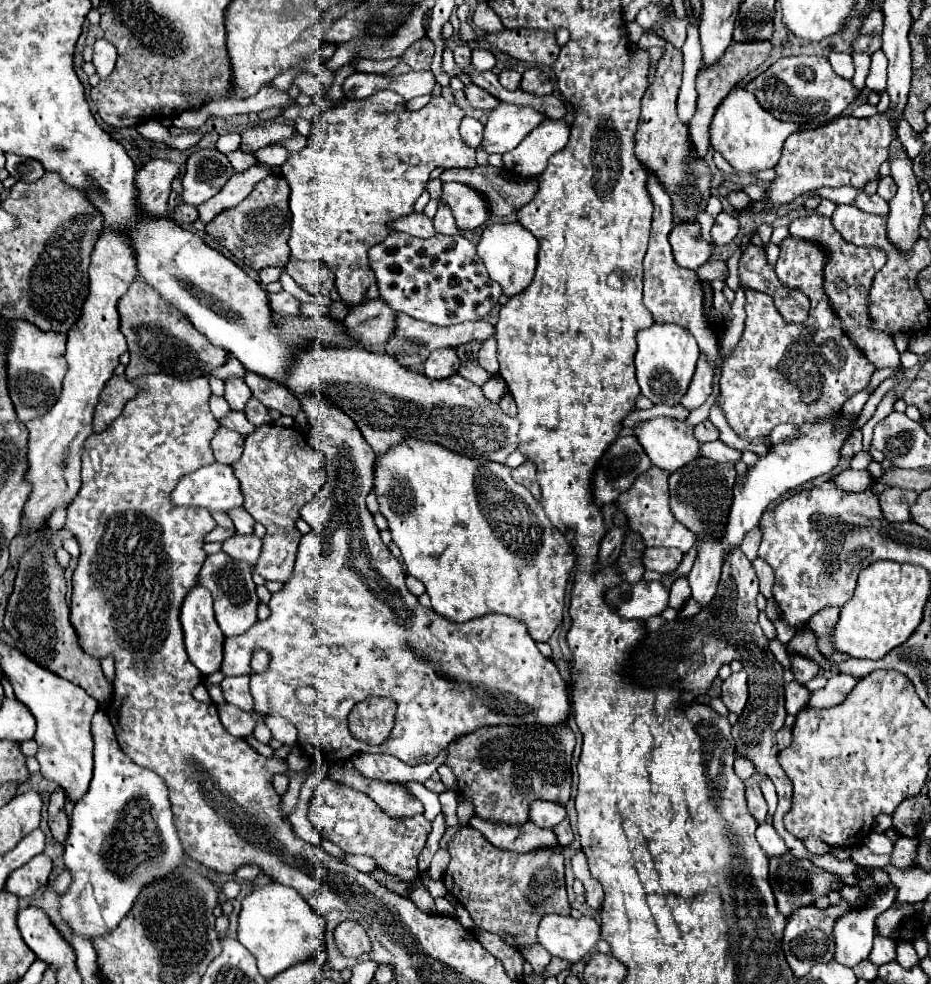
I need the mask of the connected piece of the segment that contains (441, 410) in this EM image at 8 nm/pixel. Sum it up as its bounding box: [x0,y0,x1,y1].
[287,347,519,463]

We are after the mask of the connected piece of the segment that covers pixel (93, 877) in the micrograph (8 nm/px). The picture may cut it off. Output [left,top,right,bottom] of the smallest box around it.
[59,711,187,941]

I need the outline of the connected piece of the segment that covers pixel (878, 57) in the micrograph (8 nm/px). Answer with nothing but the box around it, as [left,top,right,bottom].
[867,51,887,91]

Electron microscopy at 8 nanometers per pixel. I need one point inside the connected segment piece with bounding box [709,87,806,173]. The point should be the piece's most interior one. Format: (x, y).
(749, 138)

